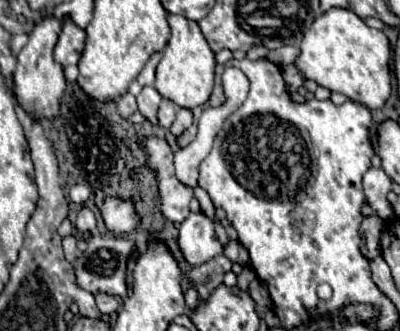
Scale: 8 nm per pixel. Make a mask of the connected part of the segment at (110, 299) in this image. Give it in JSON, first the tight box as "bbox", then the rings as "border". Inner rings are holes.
{"bbox":[96,293,120,315],"border":[[[98,293],[98,295],[96,295],[96,305],[98,305],[98,309],[100,309],[102,313],[112,315],[112,313],[118,309],[120,301],[118,301],[114,295],[108,295],[108,293]]]}

